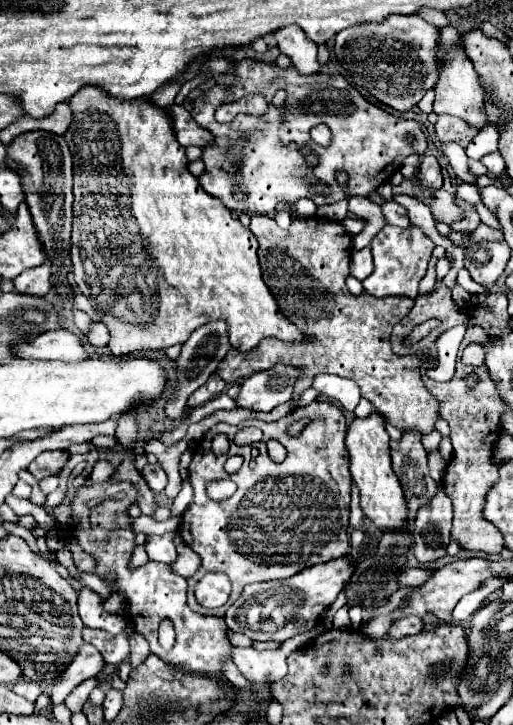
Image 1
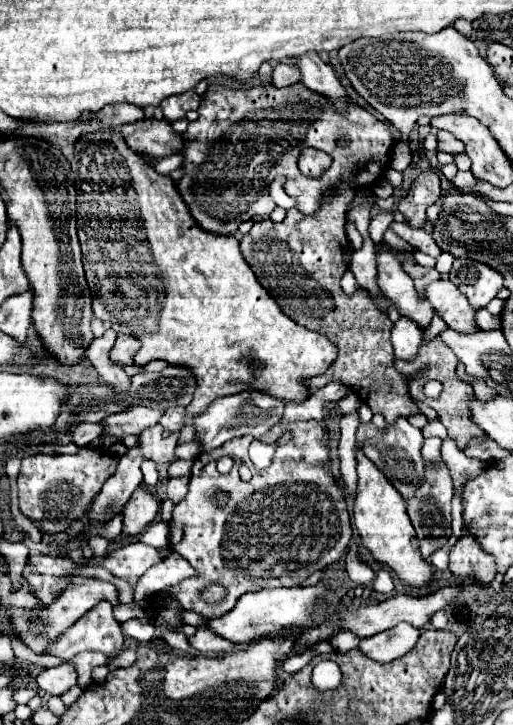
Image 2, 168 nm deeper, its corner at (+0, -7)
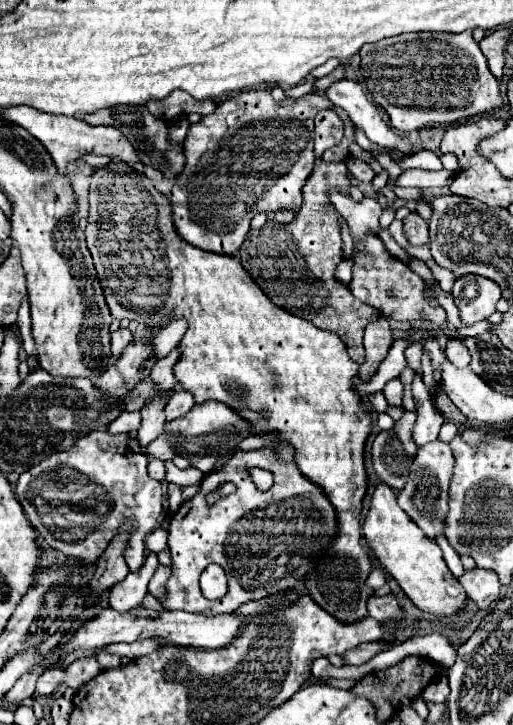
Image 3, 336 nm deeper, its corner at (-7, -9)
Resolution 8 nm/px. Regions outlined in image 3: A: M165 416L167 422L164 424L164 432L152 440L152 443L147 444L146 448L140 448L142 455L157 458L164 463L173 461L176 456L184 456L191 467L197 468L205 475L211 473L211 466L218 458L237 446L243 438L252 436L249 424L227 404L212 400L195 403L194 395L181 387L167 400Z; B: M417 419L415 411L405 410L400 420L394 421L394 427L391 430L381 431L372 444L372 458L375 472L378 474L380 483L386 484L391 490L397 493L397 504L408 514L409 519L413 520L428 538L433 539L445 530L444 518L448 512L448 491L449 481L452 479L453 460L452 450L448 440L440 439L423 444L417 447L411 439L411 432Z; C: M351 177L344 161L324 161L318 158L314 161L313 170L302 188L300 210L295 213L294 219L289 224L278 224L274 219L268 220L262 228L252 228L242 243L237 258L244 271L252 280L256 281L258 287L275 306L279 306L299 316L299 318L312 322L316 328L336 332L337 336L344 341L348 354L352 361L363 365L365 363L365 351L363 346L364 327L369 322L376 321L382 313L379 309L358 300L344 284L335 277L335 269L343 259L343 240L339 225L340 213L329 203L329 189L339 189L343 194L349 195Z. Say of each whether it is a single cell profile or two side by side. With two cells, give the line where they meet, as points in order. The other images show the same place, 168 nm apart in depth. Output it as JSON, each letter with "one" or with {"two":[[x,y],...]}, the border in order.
{"A":{"two":[[194,402],[193,406],[184,415],[167,421]]},"B":{"two":[[417,447],[414,459],[408,467],[407,479],[399,493]]},"C":"one"}

